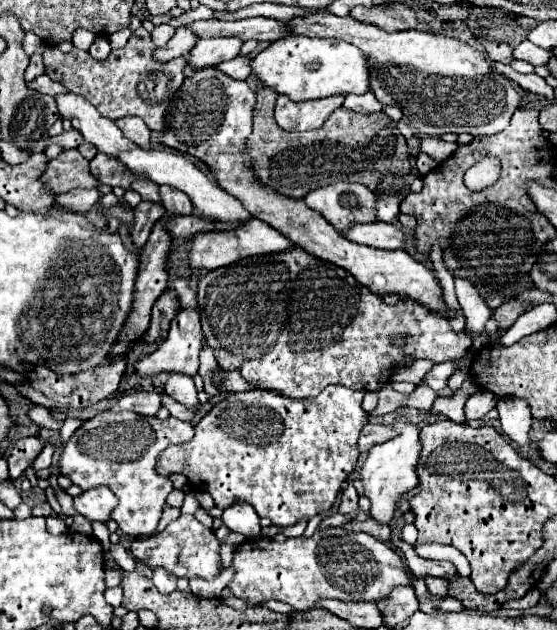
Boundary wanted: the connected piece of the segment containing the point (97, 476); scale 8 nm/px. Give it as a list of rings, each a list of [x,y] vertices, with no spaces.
[[[99,411],[93,419],[83,421],[83,425],[67,441],[59,455],[57,469],[81,489],[107,485],[119,499],[117,509],[113,509],[113,515],[109,515],[119,529],[133,537],[149,535],[157,529],[161,511],[165,507],[165,497],[169,491],[173,491],[171,481],[155,471],[157,457],[169,445],[189,441],[193,433],[191,423],[175,417],[161,421],[157,417],[145,417],[133,411]]]

